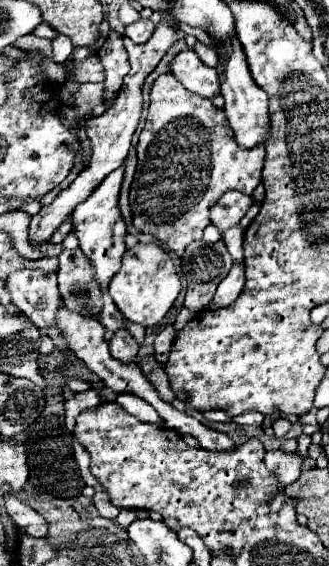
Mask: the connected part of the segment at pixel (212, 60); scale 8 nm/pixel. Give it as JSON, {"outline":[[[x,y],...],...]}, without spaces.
{"outline":[[[196,43],[196,45],[194,45],[194,51],[196,51],[198,57],[202,59],[202,63],[206,63],[206,67],[216,67],[216,65],[220,63],[218,53],[216,53],[212,47],[206,47],[204,43]]]}

